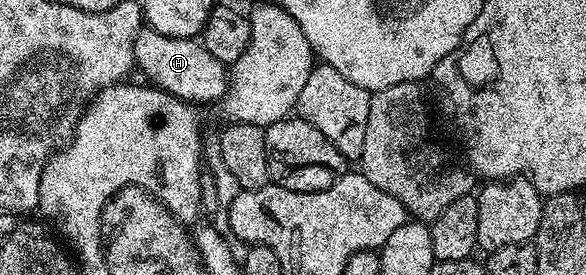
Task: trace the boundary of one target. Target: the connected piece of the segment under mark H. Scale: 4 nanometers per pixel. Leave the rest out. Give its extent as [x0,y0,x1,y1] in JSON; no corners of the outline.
[133,28,229,104]

